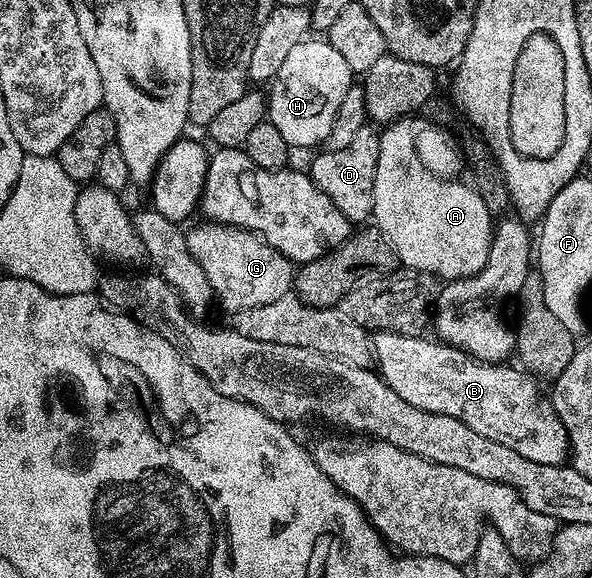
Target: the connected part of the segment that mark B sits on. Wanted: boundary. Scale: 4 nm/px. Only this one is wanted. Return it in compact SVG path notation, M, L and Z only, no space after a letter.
M380 331L373 336L372 359L376 370L401 399L425 411L456 417L470 429L476 429L480 437L500 441L500 445L508 445L520 457L540 461L540 465L567 462L570 438L554 412L553 403L538 388L535 376L517 366L484 363L449 343L426 338L395 331Z

